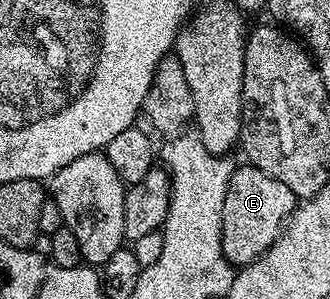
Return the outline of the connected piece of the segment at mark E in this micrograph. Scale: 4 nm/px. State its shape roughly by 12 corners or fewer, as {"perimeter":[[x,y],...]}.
{"perimeter":[[247,163],[222,203],[222,249],[234,267],[278,239],[298,199]]}

